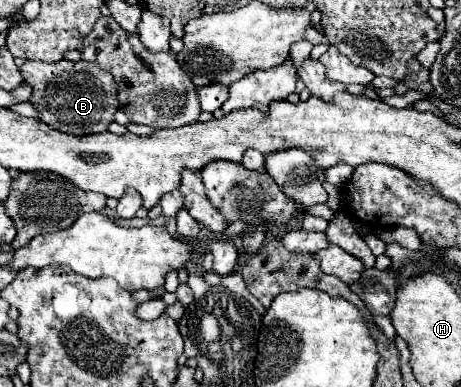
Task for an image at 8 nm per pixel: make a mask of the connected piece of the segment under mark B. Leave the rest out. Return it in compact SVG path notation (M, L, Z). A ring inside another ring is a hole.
M59 60L59 62L25 62L19 68L23 80L33 88L33 100L31 104L41 112L41 120L61 132L69 132L75 136L85 136L85 134L97 134L105 132L107 124L113 122L113 114L119 110L117 108L117 84L109 72L101 72L95 64L85 64L85 60L79 62L69 62L69 60Z

